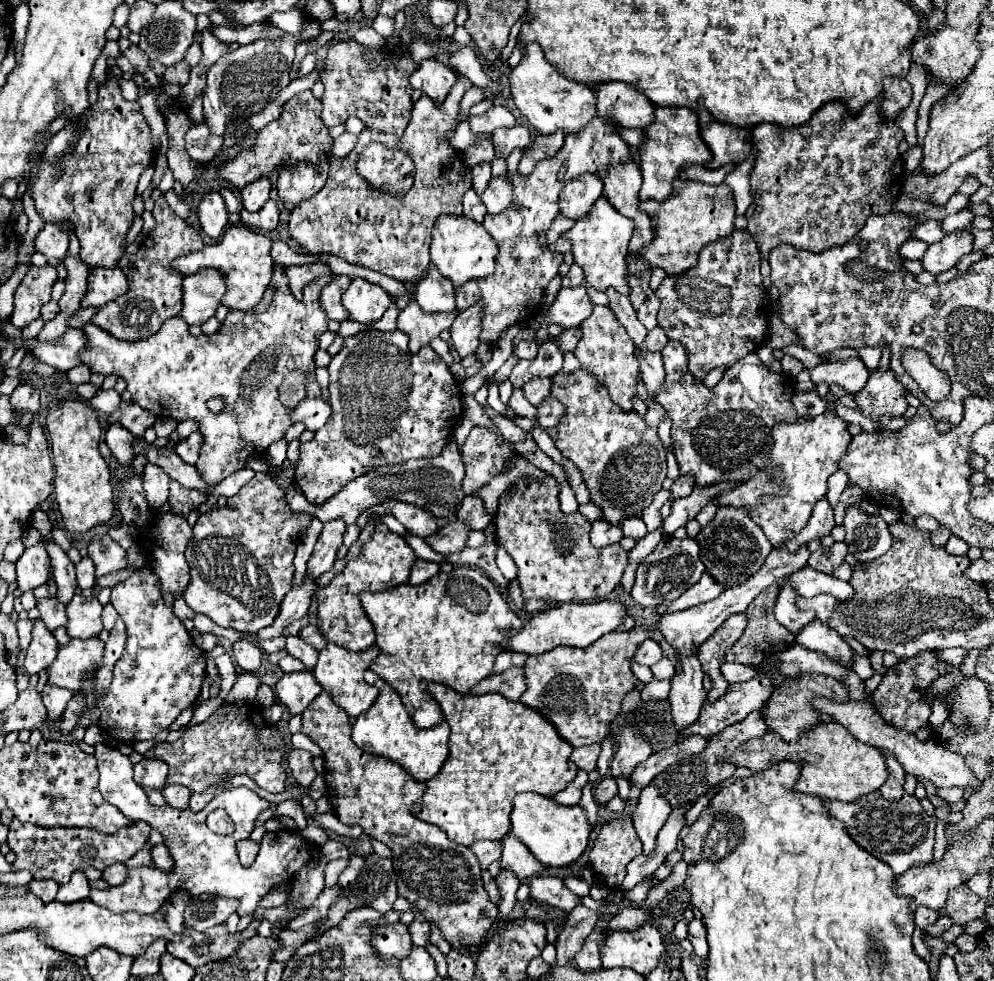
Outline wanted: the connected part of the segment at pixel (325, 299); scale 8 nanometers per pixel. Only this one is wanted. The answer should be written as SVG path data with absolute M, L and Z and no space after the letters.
M337 276L321 292L321 304L323 304L323 308L331 320L337 320L337 322L349 320L349 316L345 316L345 306L341 304L341 296L347 290L347 284L349 284L347 276Z

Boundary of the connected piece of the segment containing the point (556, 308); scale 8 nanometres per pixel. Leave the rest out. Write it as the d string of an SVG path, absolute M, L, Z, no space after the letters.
M585 286L561 288L547 314L529 322L531 328L539 330L543 324L557 324L561 328L577 328L593 310L593 304L585 292Z

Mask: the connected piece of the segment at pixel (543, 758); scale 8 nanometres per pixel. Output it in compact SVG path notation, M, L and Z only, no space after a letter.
M431 682L427 690L441 706L451 728L451 752L441 772L427 782L427 792L423 798L413 804L413 814L429 824L439 826L451 840L463 846L469 846L475 840L501 840L511 828L509 814L517 794L537 792L553 798L577 776L579 768L569 760L573 746L557 732L557 728L553 728L553 724L549 724L549 720L545 720L545 716L541 716L541 712L533 712L531 708L525 708L525 704L505 700L505 696L497 694L459 694L453 692L453 688L437 682Z

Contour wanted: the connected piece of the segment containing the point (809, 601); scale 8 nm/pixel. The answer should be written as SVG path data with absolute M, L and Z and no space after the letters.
M819 594L813 598L797 598L797 606L801 610L815 610L817 618L825 618L825 622L829 622L829 618L833 616L835 608L837 608L837 598L829 596L829 594Z

